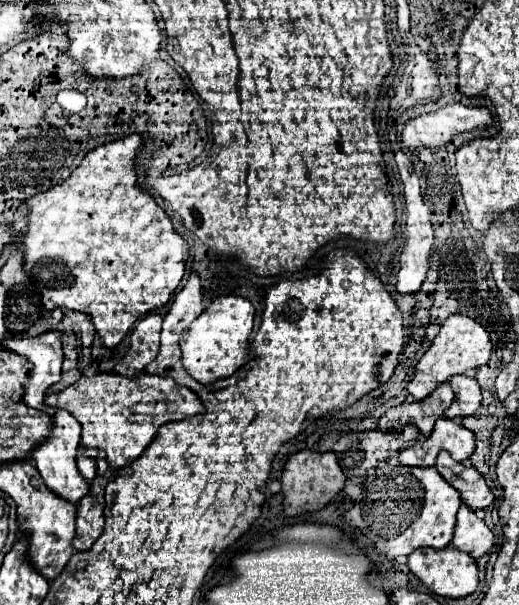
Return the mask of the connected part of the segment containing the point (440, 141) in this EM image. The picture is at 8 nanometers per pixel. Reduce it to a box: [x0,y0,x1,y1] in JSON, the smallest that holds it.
[403,100,493,150]

